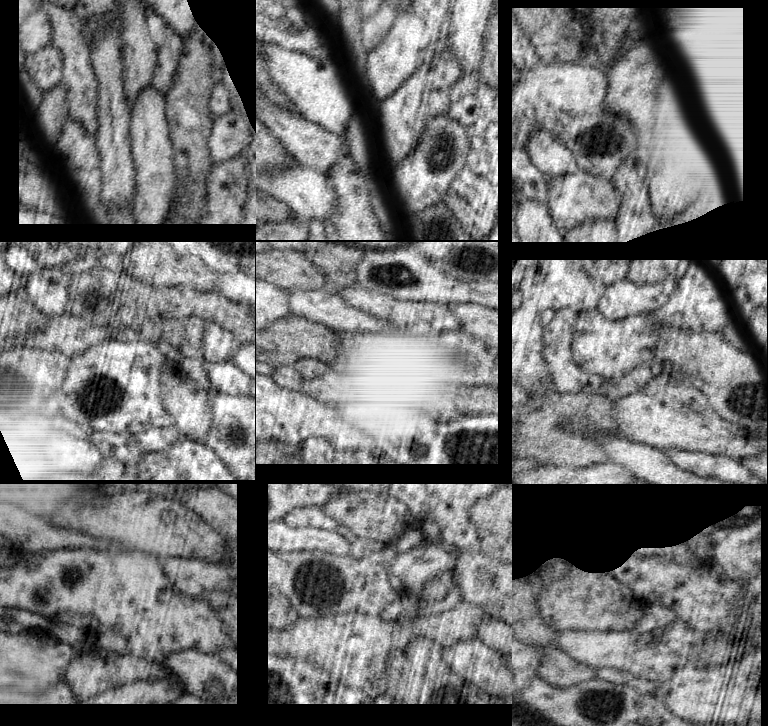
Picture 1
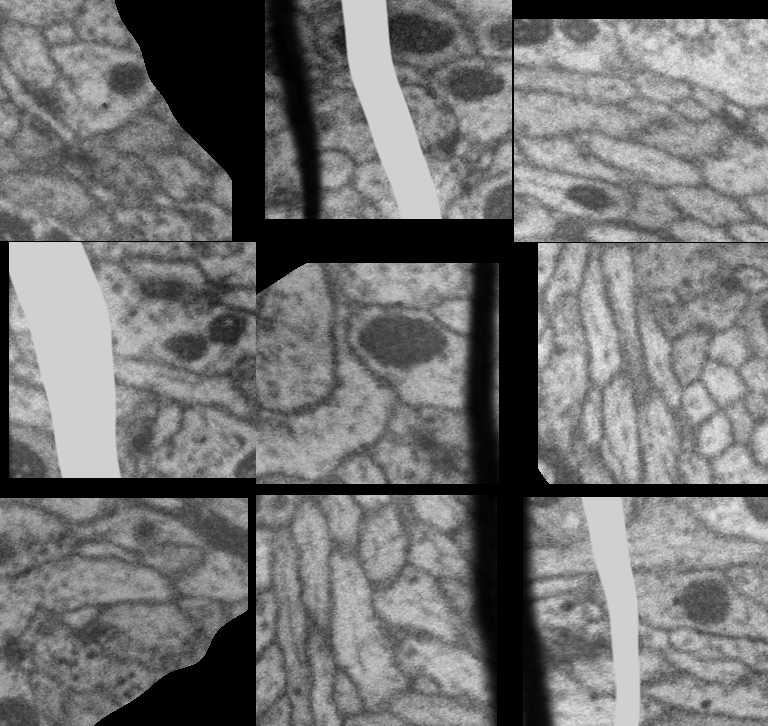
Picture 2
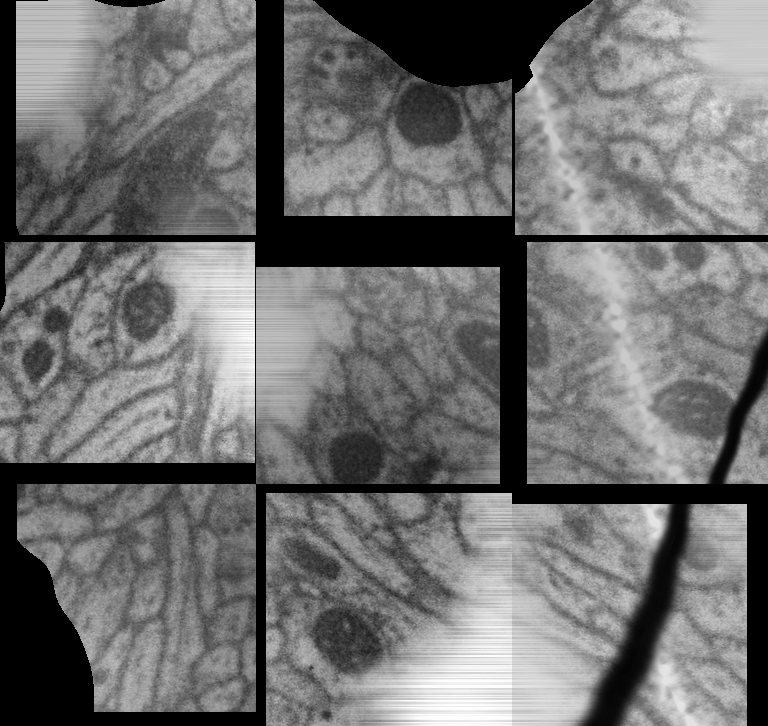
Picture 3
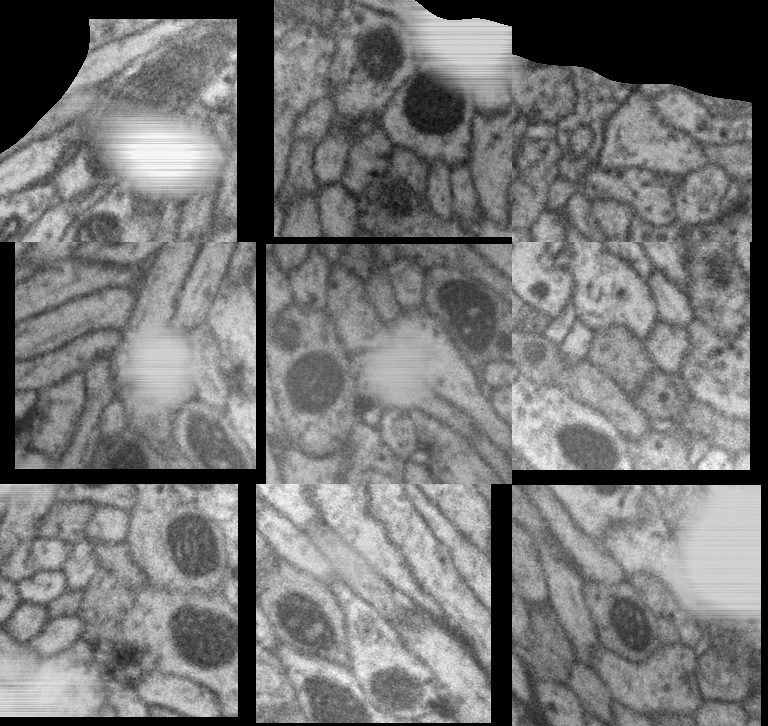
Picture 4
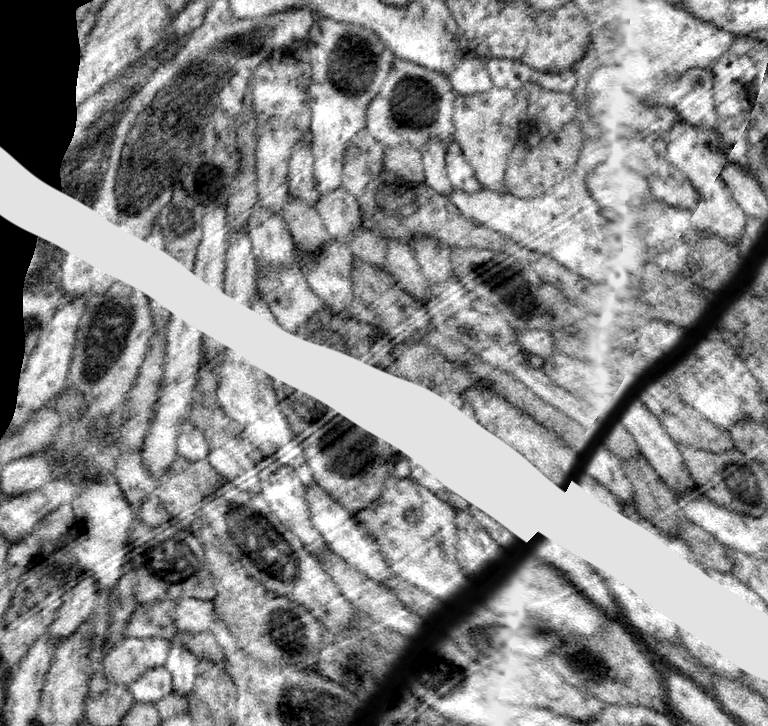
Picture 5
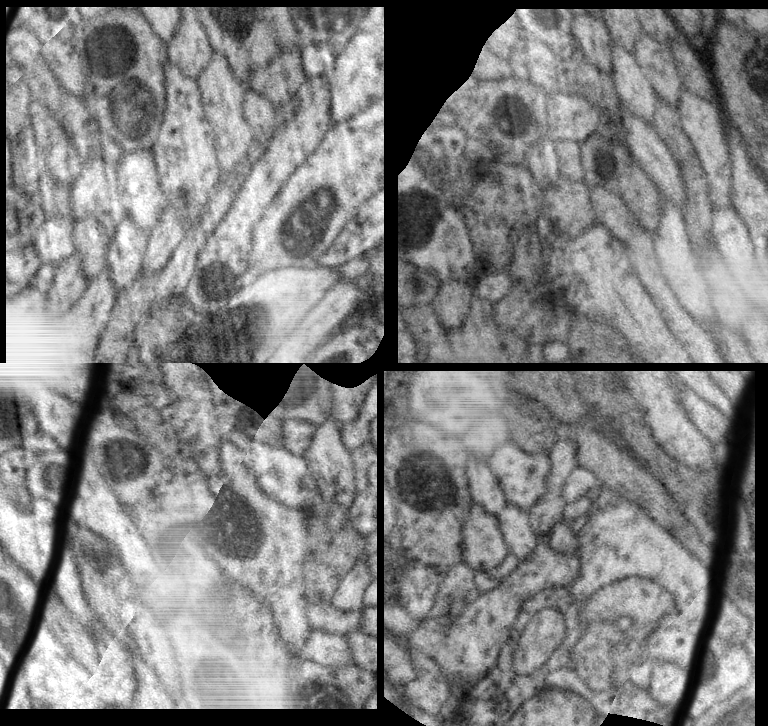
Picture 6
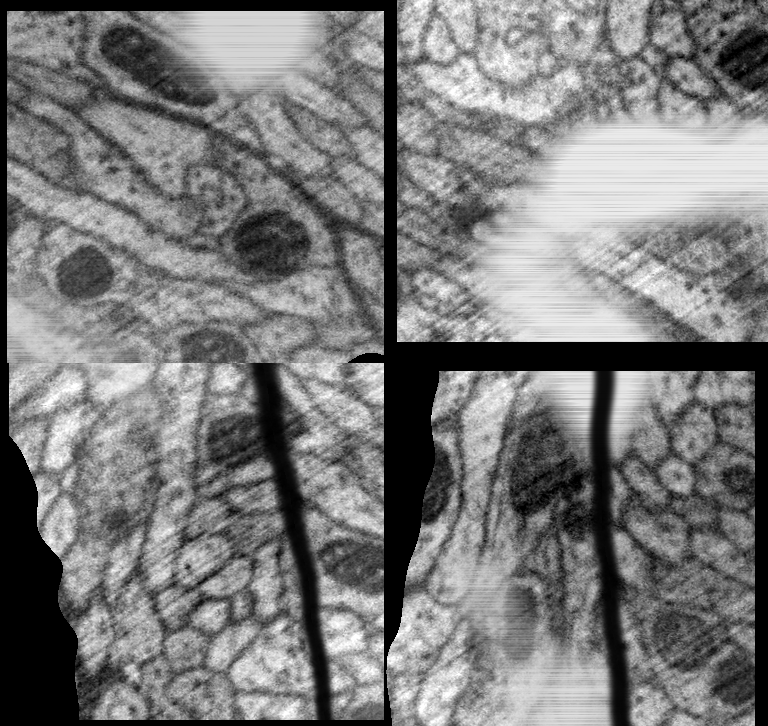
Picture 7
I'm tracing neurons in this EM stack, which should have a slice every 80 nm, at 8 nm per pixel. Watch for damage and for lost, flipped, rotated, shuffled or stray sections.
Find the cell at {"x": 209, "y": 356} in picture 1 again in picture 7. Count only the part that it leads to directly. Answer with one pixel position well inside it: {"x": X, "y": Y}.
{"x": 723, "y": 116}

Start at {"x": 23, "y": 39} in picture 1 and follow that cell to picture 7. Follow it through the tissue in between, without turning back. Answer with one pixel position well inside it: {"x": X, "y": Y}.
{"x": 234, "y": 579}

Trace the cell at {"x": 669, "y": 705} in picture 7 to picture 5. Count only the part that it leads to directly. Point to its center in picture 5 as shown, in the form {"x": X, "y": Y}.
{"x": 282, "y": 488}

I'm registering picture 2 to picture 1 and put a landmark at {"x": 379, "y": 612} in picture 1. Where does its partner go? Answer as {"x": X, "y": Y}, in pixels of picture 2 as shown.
{"x": 644, "y": 573}

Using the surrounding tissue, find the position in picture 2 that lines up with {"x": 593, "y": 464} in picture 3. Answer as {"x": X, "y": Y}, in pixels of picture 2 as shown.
{"x": 677, "y": 567}

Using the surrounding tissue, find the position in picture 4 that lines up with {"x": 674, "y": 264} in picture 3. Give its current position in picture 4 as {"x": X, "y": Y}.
{"x": 601, "y": 302}

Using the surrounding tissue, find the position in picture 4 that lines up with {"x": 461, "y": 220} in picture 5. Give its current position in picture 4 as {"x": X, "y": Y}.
{"x": 449, "y": 229}

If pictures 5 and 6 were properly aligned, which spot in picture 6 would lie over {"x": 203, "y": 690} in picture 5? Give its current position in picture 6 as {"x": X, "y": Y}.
{"x": 334, "y": 572}

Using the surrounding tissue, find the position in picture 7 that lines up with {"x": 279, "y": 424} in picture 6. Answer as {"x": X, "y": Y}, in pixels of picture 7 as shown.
{"x": 358, "y": 679}

